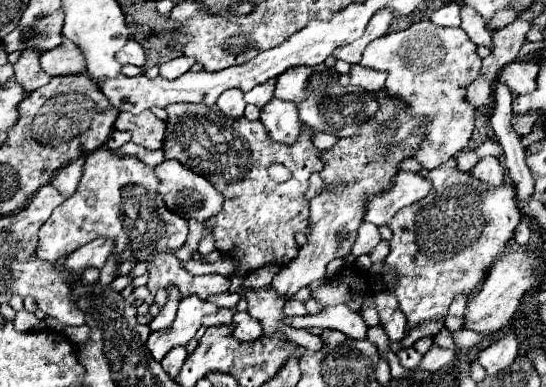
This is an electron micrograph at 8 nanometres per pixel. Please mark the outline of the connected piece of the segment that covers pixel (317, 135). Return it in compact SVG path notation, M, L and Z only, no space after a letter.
M314 131L312 135L314 135L312 141L314 141L314 147L316 147L316 149L328 149L328 147L332 147L332 145L338 141L338 137L336 137L336 135L330 135L330 133Z

